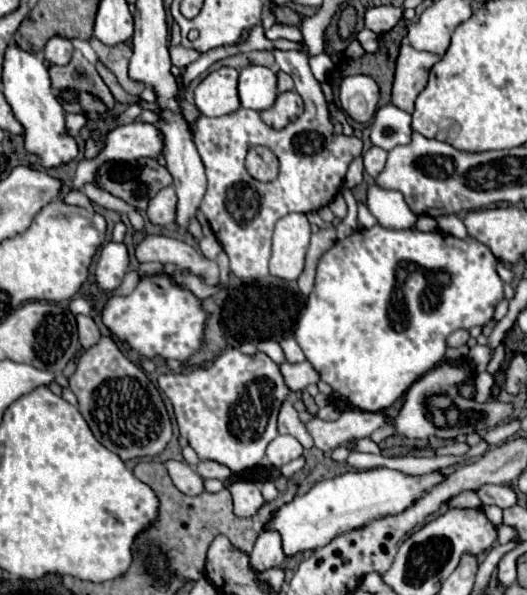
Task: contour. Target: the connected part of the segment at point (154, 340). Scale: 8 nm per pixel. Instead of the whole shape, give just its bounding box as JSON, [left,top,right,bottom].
[103,273,209,361]

